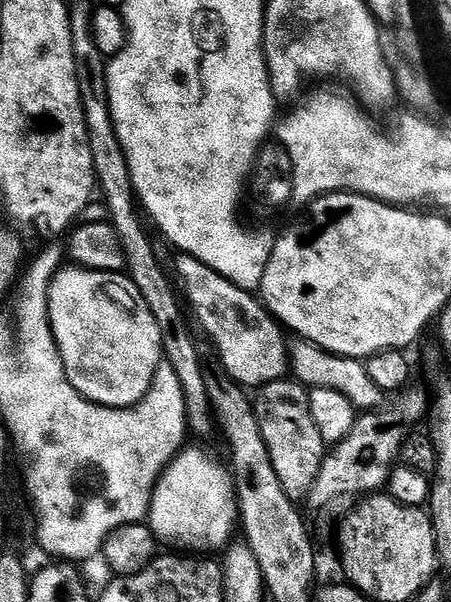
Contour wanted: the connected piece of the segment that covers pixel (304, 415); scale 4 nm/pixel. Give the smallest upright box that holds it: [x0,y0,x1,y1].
[261,401,328,504]

